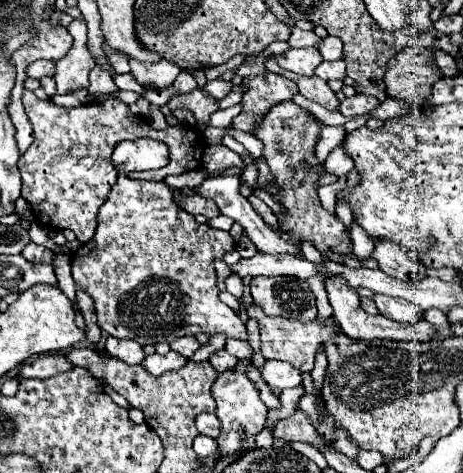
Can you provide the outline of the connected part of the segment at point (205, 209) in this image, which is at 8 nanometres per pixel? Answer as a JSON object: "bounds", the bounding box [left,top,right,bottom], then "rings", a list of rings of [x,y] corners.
{"bounds":[177,191,219,219],"rings":[[[177,191],[177,193],[181,195],[181,197],[177,197],[177,203],[185,211],[189,211],[193,215],[205,215],[207,219],[219,215],[219,209],[217,209],[217,205],[213,205],[213,201],[205,201],[203,197],[197,197],[197,193],[193,197],[185,197],[181,191]]]}

